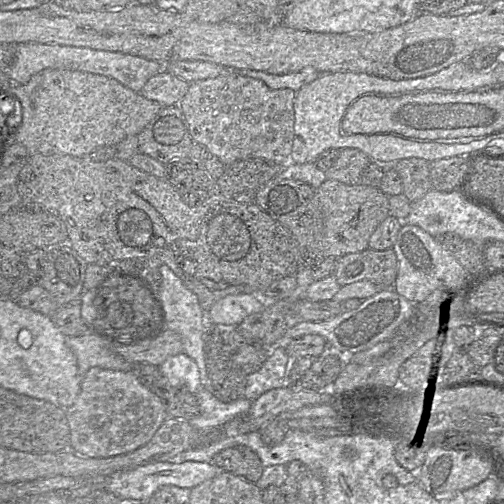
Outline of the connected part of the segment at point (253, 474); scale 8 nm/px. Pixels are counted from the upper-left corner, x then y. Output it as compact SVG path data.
M243 445L220 451L213 457L212 463L222 471L228 471L253 483L260 479L264 468L258 455Z

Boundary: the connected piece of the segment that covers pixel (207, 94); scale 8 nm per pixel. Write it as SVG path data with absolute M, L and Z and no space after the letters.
M230 73L190 83L178 105L193 141L203 144L225 166L251 158L286 163L294 138L295 93L292 89L271 89L261 80Z

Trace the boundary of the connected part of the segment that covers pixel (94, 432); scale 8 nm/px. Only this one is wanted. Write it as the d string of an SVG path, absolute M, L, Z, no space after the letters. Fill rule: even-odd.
M100 367L90 368L85 373L81 381L80 392L77 396L77 399L72 406L66 409L66 415L70 430L69 450L80 456L85 456L89 458L107 458L126 454L140 448L148 441L150 441L155 432L168 417L161 399L140 382L139 378L137 377L137 374L134 371L117 371Z

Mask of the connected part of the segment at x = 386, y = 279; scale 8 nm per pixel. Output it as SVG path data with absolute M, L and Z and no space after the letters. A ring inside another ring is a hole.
M366 248L335 260L333 275L344 286L356 281L369 280L379 289L393 288L397 276L397 257L392 248Z

